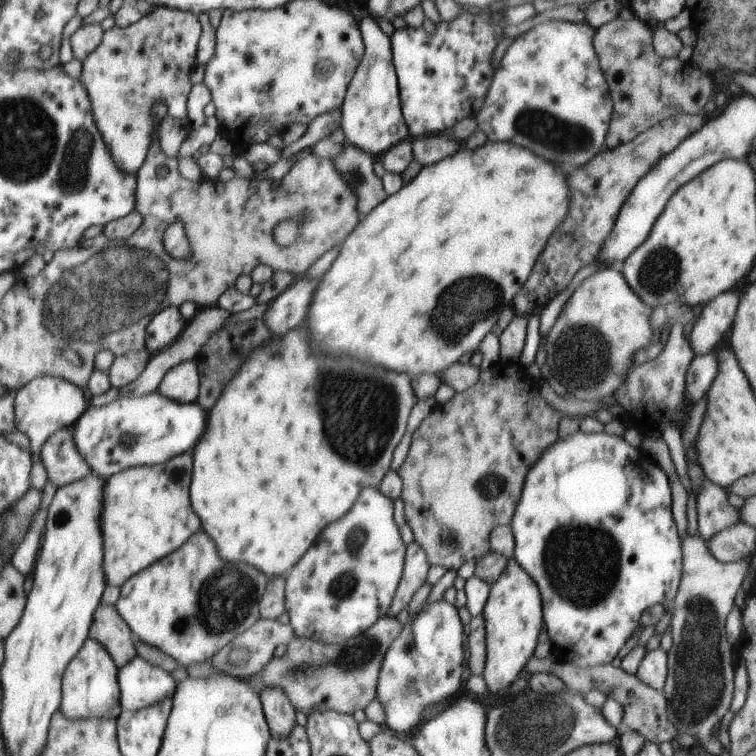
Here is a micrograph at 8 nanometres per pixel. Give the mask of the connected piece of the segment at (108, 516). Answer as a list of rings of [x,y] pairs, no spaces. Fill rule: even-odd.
[[[183,452],[164,464],[130,467],[108,477],[108,504],[103,504],[104,556],[103,571],[108,572],[108,585],[121,587],[131,576],[166,558],[171,552],[178,551],[192,534],[200,528],[200,520],[194,512],[189,495],[193,469],[192,452]]]

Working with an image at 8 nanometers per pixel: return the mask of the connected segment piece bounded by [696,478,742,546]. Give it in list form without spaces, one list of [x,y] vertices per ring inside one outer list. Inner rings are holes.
[[[705,478],[697,494],[698,534],[707,546],[715,534],[742,523],[740,511],[728,503],[727,489]]]

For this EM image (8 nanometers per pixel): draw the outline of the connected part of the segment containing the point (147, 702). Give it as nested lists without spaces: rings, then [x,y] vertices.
[[[138,655],[126,666],[118,667],[118,679],[122,711],[137,711],[172,699],[178,688],[168,671]]]

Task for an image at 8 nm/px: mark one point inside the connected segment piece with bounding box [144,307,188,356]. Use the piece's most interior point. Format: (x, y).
(167, 326)

